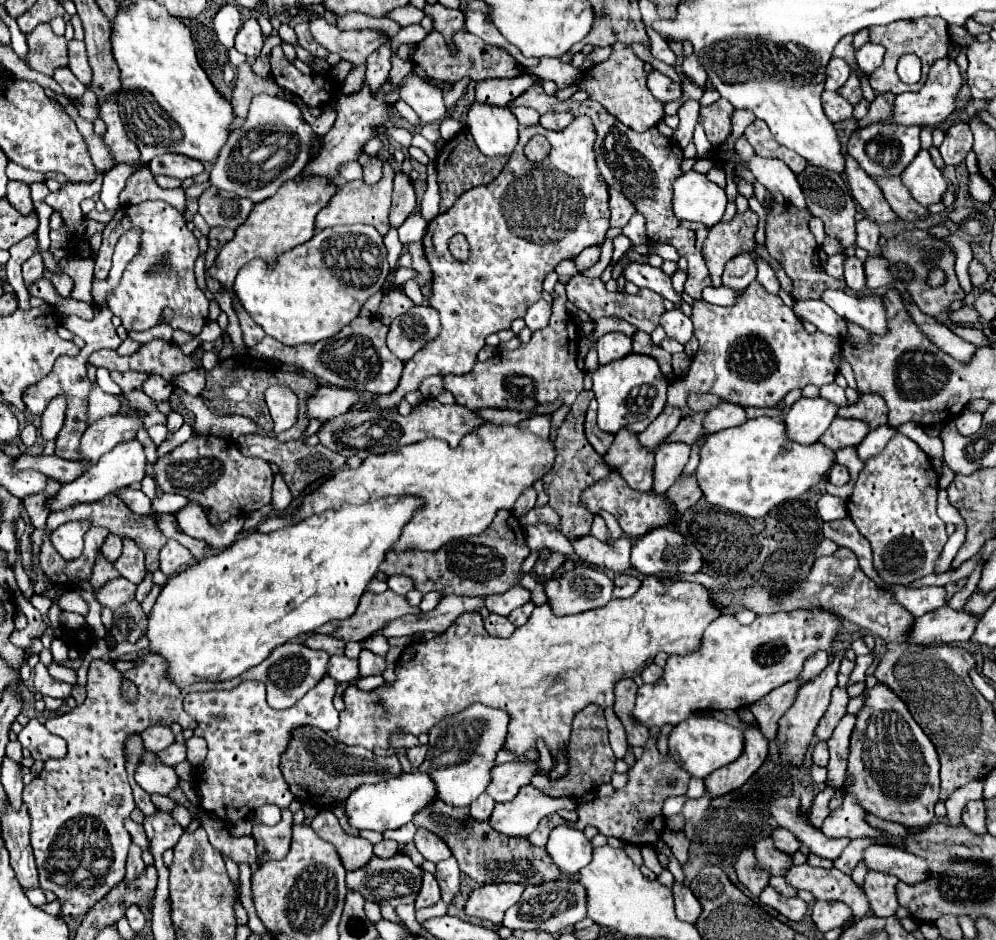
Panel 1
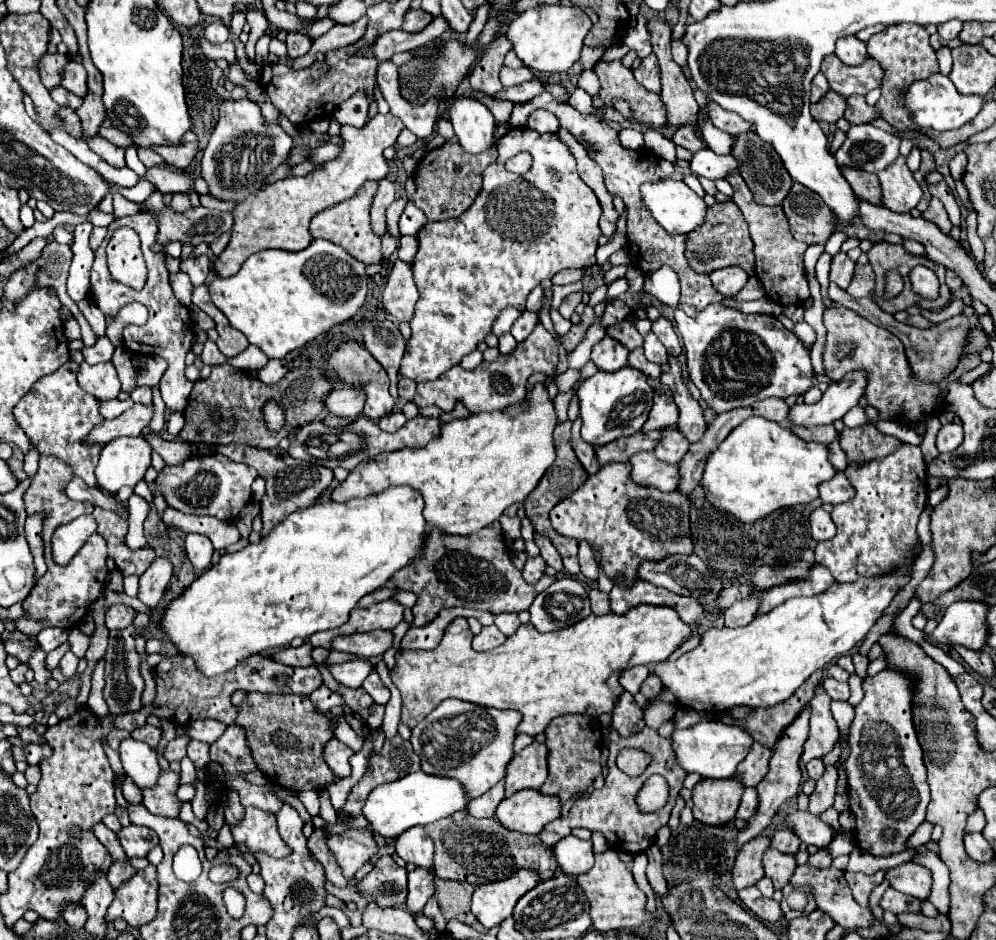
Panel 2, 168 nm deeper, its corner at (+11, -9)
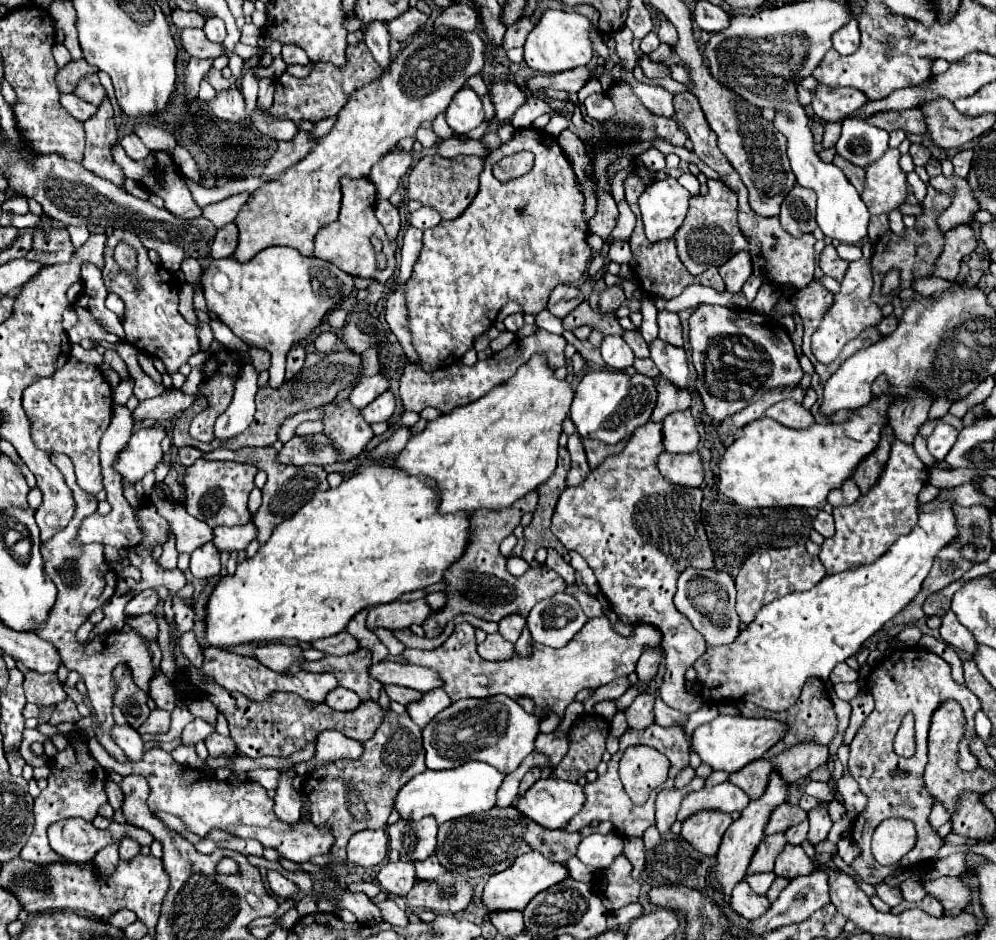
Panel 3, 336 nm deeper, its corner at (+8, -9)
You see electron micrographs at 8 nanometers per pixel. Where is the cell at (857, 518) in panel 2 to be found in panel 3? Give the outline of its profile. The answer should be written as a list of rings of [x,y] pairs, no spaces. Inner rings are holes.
[[[892,441],[890,459],[876,485],[868,493],[860,495],[858,501],[854,501],[852,505],[834,509],[836,533],[822,543],[822,551],[818,555],[826,573],[834,575],[856,569],[864,563],[872,563],[882,557],[900,535],[910,533],[920,517],[918,493],[928,483],[928,477],[928,467],[916,455],[914,447],[904,445],[904,441]]]

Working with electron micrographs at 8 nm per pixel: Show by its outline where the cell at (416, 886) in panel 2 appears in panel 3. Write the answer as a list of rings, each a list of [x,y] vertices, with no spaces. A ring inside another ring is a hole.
[[[430,855],[426,861],[416,861],[414,867],[416,867],[418,879],[422,879],[422,881],[432,881],[432,879],[440,877],[440,875],[446,871],[446,869],[438,863],[436,855]]]

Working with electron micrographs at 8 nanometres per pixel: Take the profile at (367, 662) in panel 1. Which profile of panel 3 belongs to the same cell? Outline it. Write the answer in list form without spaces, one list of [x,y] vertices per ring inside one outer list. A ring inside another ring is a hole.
[[[386,685],[384,691],[386,691],[386,695],[390,697],[390,701],[398,701],[398,703],[402,703],[402,705],[408,705],[410,701],[420,699],[420,693],[418,693],[418,691],[408,689],[408,687],[400,687],[400,685]]]

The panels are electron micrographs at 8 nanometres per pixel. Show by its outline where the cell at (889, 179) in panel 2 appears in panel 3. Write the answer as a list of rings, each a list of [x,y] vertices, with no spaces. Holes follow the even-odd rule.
[[[888,149],[884,157],[866,167],[866,187],[862,199],[872,215],[888,215],[906,203],[906,173],[898,165],[900,151]]]

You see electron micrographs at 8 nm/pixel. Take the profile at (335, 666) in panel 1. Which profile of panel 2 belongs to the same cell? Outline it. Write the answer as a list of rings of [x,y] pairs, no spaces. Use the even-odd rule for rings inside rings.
[[[355,659],[355,661],[347,661],[341,665],[327,665],[329,671],[333,673],[333,677],[343,683],[345,687],[361,687],[361,683],[365,681],[365,677],[375,669],[373,661],[365,661],[365,659]]]

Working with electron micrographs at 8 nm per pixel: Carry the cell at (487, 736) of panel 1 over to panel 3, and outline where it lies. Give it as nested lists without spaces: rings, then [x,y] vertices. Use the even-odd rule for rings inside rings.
[[[494,695],[486,699],[460,699],[440,711],[424,729],[424,751],[428,769],[454,769],[468,761],[484,761],[500,773],[512,773],[534,749],[538,719],[526,713],[514,699]]]

